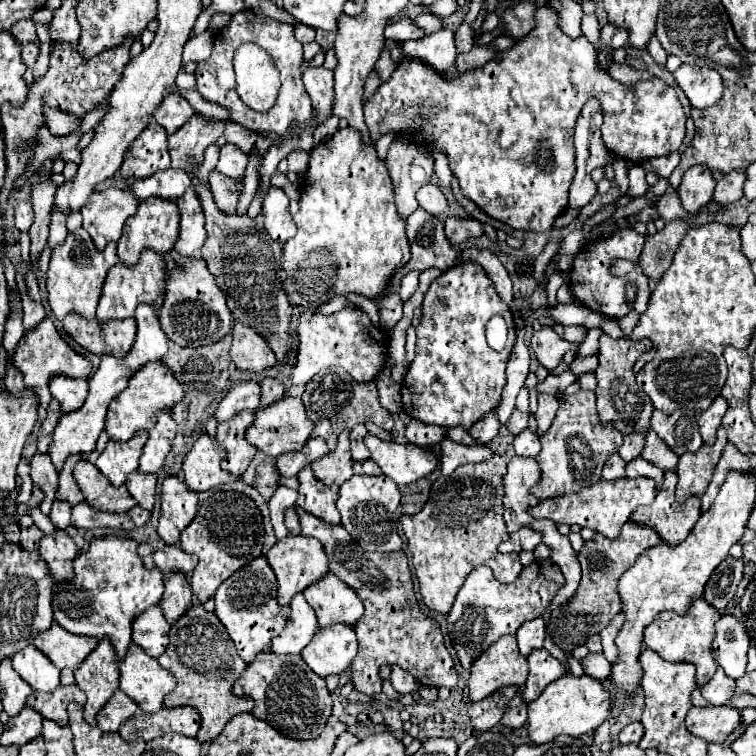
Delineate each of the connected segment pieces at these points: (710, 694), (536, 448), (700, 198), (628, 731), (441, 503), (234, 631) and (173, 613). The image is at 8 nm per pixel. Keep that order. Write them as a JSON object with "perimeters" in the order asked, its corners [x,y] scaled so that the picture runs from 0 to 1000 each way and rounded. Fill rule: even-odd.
{"perimeters":[[[[952,882],[948,884],[942,899],[934,902],[926,915],[929,921],[942,931],[942,934],[958,934],[966,921],[974,913],[974,902],[966,896],[960,894],[958,886]]],[[[698,566],[690,569],[683,579],[680,579],[680,593],[683,593],[683,603],[696,603],[696,606],[709,606],[714,598],[714,582],[706,571],[701,571]]],[[[918,220],[905,230],[905,238],[899,243],[899,267],[907,280],[918,283],[926,275],[931,275],[944,257],[947,238],[942,235],[939,225],[931,220]]],[[[836,955],[836,958],[831,958],[823,968],[820,968],[820,974],[817,974],[817,979],[820,979],[820,984],[833,984],[833,981],[839,981],[839,984],[844,984],[847,981],[847,976],[849,976],[849,958],[847,955]]],[[[653,603],[646,611],[638,614],[614,614],[606,616],[595,630],[582,630],[569,648],[569,659],[556,680],[548,683],[529,683],[534,709],[540,714],[540,728],[545,730],[545,743],[550,751],[550,762],[556,770],[556,786],[561,799],[574,807],[593,812],[601,791],[614,772],[616,762],[624,757],[627,749],[648,749],[653,757],[653,765],[664,772],[675,772],[685,765],[690,746],[685,741],[685,733],[661,733],[659,720],[672,714],[672,704],[664,685],[664,659],[667,659],[667,640],[664,630],[669,627],[669,611],[661,603]]],[[[349,735],[333,741],[325,751],[310,757],[310,762],[294,770],[286,780],[286,815],[299,828],[304,844],[310,847],[315,868],[325,878],[331,878],[339,870],[339,865],[347,862],[347,857],[354,854],[357,847],[376,833],[384,817],[384,802],[370,802],[365,796],[365,780],[368,770],[362,754],[357,751]]],[[[228,757],[217,770],[217,788],[212,796],[212,804],[225,825],[230,825],[238,815],[246,812],[246,807],[257,799],[254,778],[243,759]]]]}

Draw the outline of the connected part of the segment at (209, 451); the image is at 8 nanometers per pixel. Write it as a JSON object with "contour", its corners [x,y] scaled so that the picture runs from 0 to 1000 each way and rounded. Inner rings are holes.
{"contour":[[[272,574],[265,577],[257,585],[254,595],[243,603],[241,622],[246,630],[246,643],[254,651],[272,651],[283,643],[320,635],[304,624],[296,624],[291,619],[294,608],[296,608],[296,593],[278,577]]]}

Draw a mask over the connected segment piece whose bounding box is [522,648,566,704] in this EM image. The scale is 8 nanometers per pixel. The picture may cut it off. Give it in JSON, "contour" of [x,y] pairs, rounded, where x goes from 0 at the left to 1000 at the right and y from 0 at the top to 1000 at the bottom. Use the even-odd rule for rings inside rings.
{"contour":[[[720,857],[706,860],[698,868],[698,881],[701,881],[701,892],[696,899],[696,910],[690,913],[690,923],[696,926],[696,931],[709,926],[728,902],[749,892],[749,884],[735,870],[730,870],[728,862]]]}

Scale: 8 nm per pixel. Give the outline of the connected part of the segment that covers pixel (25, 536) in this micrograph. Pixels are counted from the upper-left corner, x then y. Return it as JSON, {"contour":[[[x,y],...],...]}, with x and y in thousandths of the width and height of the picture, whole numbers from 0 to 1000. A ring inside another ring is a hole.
{"contour":[[[46,694],[38,698],[28,698],[28,722],[37,729],[50,728],[53,714],[58,710],[58,705]]]}

